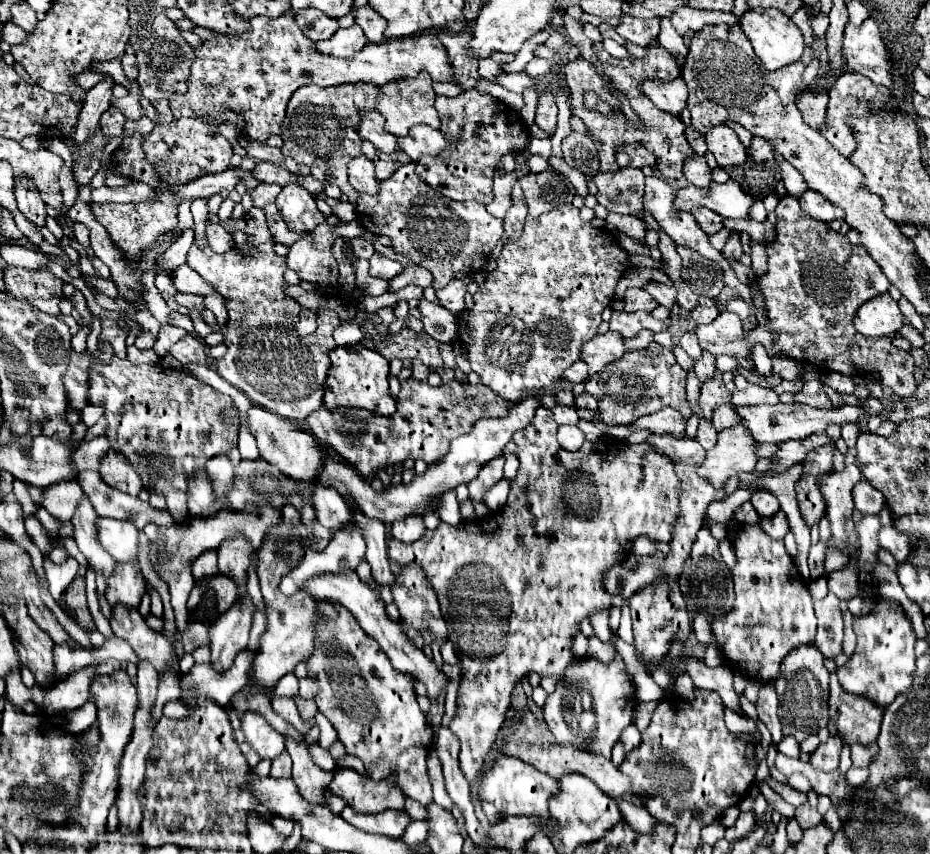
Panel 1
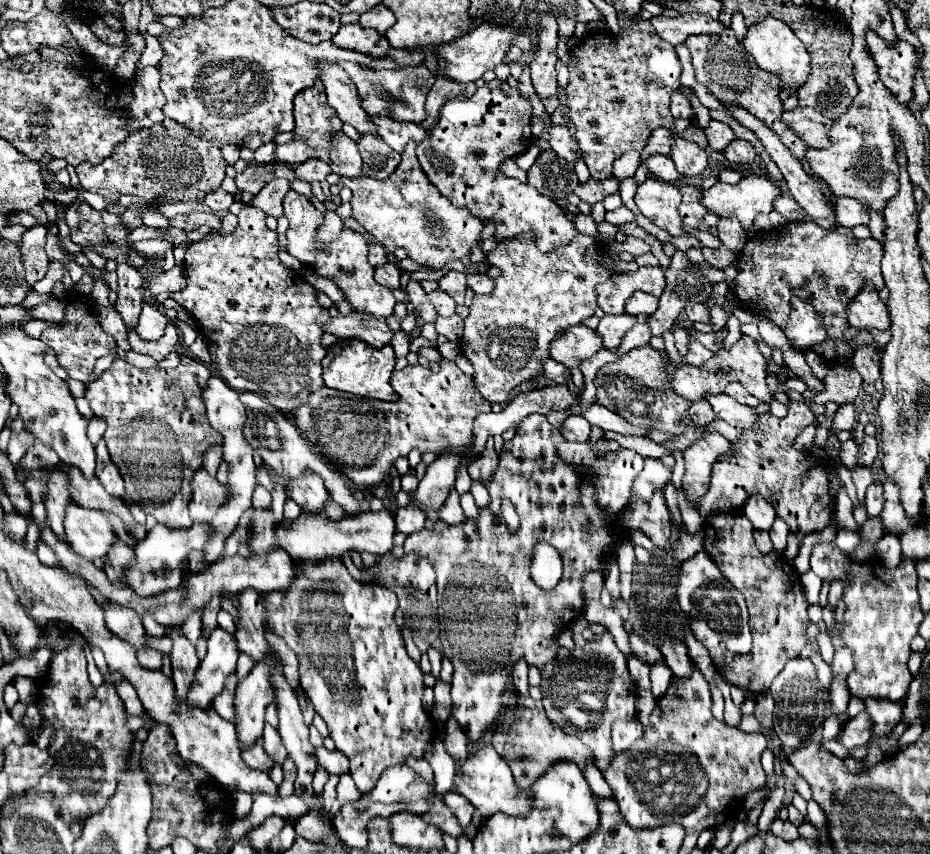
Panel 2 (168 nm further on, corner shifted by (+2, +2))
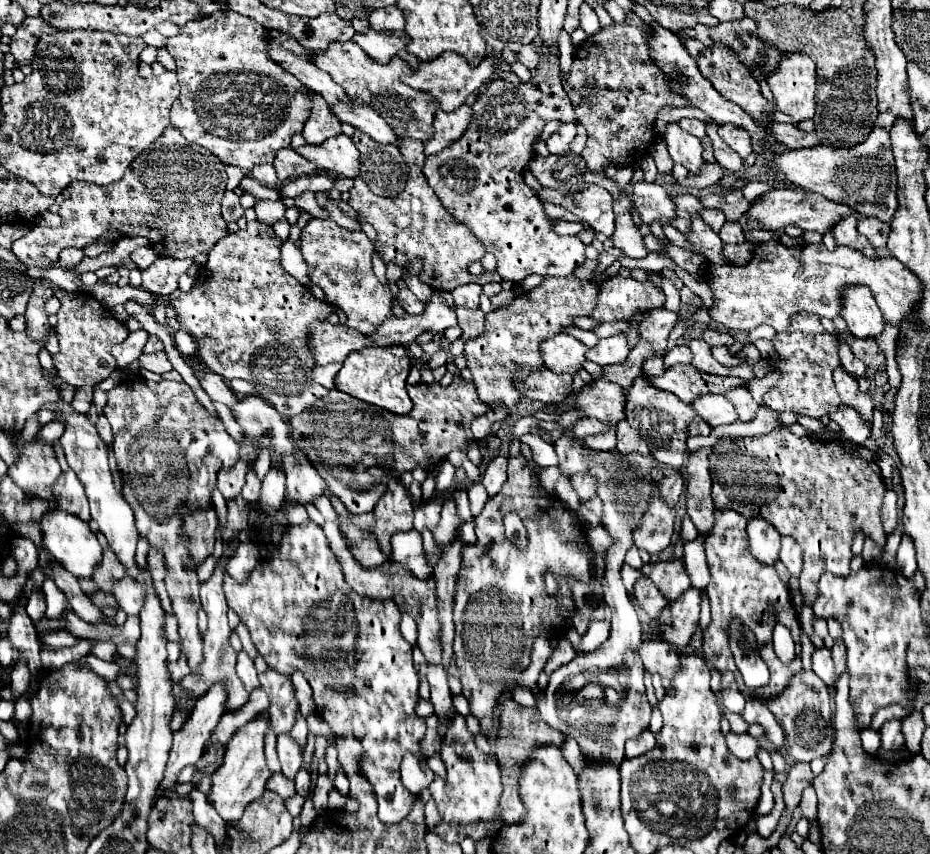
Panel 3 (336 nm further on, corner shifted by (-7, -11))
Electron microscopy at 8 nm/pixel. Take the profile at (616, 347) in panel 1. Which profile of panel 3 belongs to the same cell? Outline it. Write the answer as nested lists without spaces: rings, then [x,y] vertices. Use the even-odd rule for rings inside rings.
[[[558,333],[556,337],[542,343],[542,361],[550,371],[574,377],[586,361],[586,351],[588,347],[578,339],[566,333]]]

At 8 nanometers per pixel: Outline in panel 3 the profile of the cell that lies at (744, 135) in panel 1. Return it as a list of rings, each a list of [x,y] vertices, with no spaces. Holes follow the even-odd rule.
[[[664,139],[659,140],[655,145],[652,156],[659,175],[664,176],[672,170],[674,163],[668,153],[667,145]]]

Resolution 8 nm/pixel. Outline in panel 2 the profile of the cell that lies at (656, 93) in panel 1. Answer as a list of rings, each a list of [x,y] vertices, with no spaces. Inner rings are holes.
[[[677,90],[673,96],[671,96],[671,114],[675,118],[685,118],[685,120],[693,120],[695,118],[695,112],[691,108],[691,104],[687,102],[687,98]]]

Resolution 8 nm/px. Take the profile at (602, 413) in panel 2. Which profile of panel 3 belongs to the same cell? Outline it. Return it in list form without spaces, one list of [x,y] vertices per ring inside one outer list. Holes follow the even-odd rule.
[[[580,419],[576,425],[574,425],[574,435],[578,439],[584,439],[586,435],[596,435],[600,431],[606,431],[608,425],[602,423],[602,421],[594,421],[594,419]]]

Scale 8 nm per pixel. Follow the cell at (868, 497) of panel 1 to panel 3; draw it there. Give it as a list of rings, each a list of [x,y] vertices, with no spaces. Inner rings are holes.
[[[886,491],[884,495],[884,503],[880,509],[880,517],[882,517],[882,525],[884,525],[884,533],[892,533],[896,529],[898,523],[898,505],[896,505],[898,497],[894,491]]]

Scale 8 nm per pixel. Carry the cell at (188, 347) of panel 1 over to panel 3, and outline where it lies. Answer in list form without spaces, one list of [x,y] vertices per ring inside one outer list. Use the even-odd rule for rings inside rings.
[[[164,351],[150,353],[150,355],[144,353],[144,355],[140,355],[140,363],[142,363],[142,367],[146,367],[148,371],[158,373],[158,375],[162,375],[162,373],[166,373],[166,371],[172,369],[172,365],[170,365],[170,361],[168,361],[168,357],[166,357]]]

